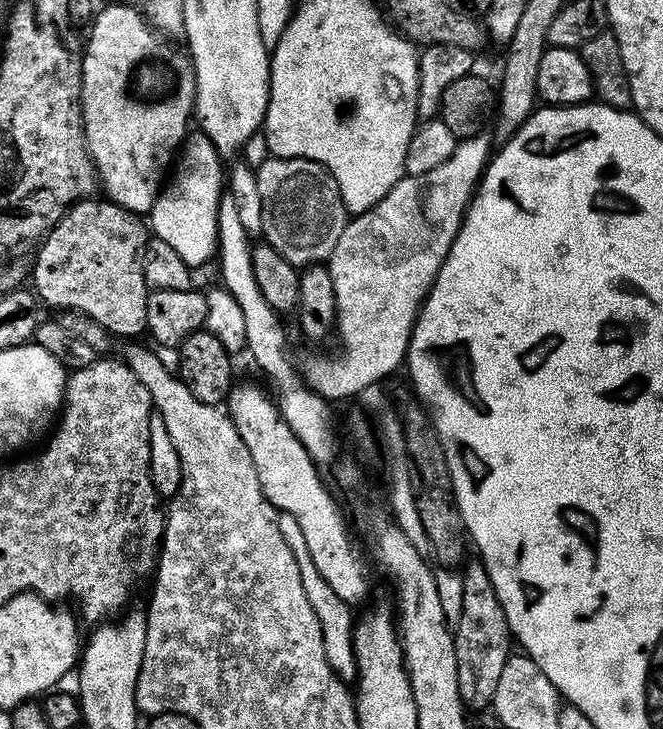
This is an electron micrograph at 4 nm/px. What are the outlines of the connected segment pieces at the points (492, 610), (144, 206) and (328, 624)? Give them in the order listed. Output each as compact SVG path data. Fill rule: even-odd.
M480 559L470 560L463 565L465 568L462 568L460 577L462 610L460 620L454 624L454 650L458 658L458 694L465 709L472 711L473 708L480 712L491 705L494 690L498 690L498 678L514 652L514 637L508 625L506 610L502 610L502 602L498 602L494 582L490 582L490 574L486 574Z
M108 4L95 13L94 19L90 25L92 37L87 37L86 47L82 52L82 63L80 65L80 111L84 113L84 140L88 143L88 152L92 156L92 165L96 167L96 174L99 183L102 185L103 195L112 203L125 208L127 212L137 214L151 213L154 202L160 197L162 185L169 175L170 169L174 164L174 157L178 149L184 142L185 136L190 131L189 122L193 119L193 108L195 106L195 70L192 66L192 59L187 51L175 52L168 43L165 42L154 31L151 24L148 23L143 11L135 12L128 4Z
M280 513L278 518L278 530L282 530L282 538L286 538L286 546L294 553L294 562L298 562L298 574L302 574L302 590L306 590L306 598L310 606L314 606L314 614L318 614L318 626L322 626L322 642L326 646L326 662L330 662L330 670L345 682L352 682L357 679L356 655L354 654L354 642L352 633L354 631L354 619L352 620L353 609L334 590L330 590L326 578L318 572L314 566L314 558L310 558L310 549L306 546L306 537L302 534L298 521L290 514Z

